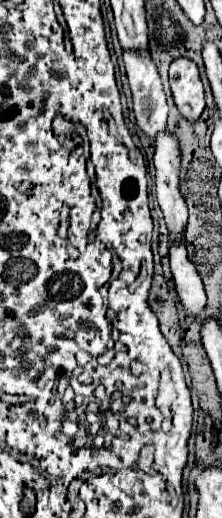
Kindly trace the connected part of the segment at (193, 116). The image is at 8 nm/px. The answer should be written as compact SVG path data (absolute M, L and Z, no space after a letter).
M178 58L170 64L170 90L180 114L190 122L198 122L204 112L204 88L192 60Z

